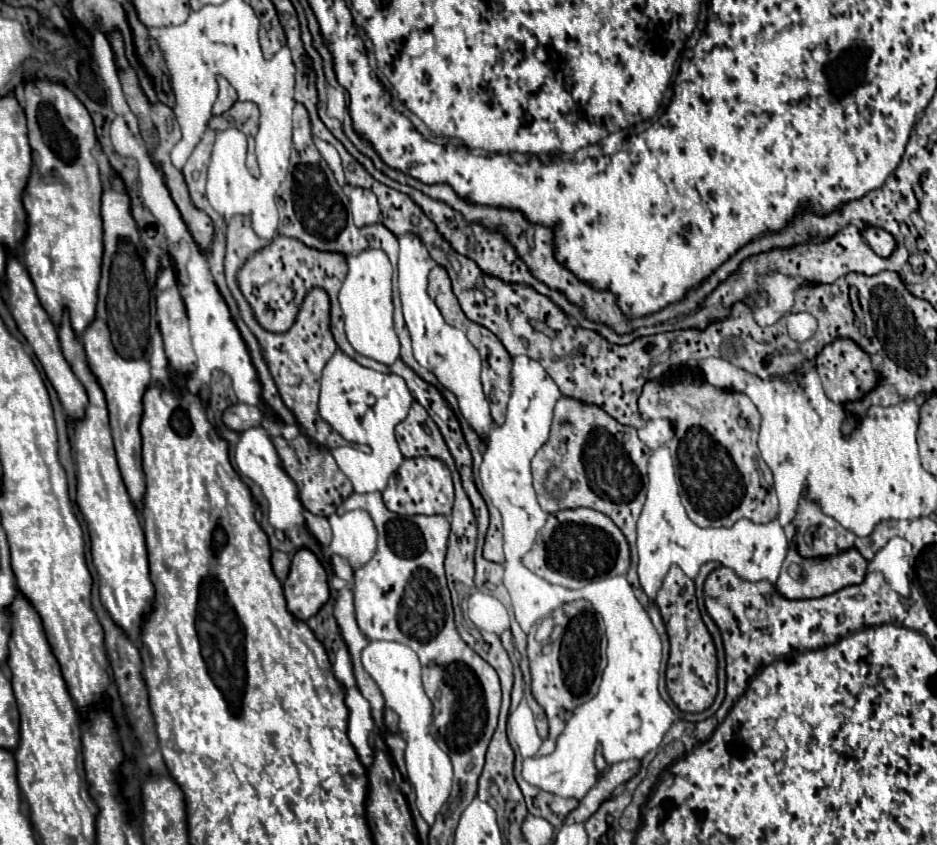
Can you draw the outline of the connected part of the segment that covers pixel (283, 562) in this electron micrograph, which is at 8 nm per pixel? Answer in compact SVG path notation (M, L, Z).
M274 551L272 553L272 569L274 569L274 575L284 581L288 577L288 569L290 569L290 555L282 553L282 551Z

